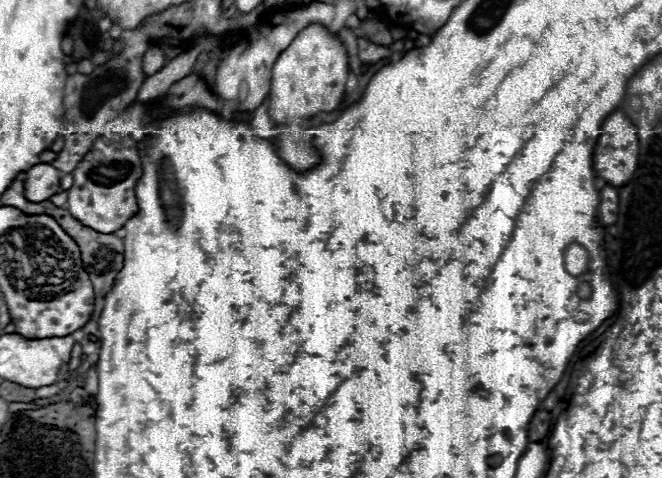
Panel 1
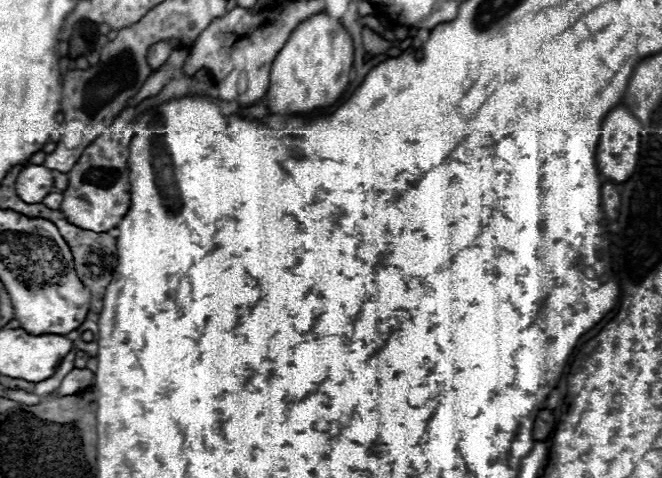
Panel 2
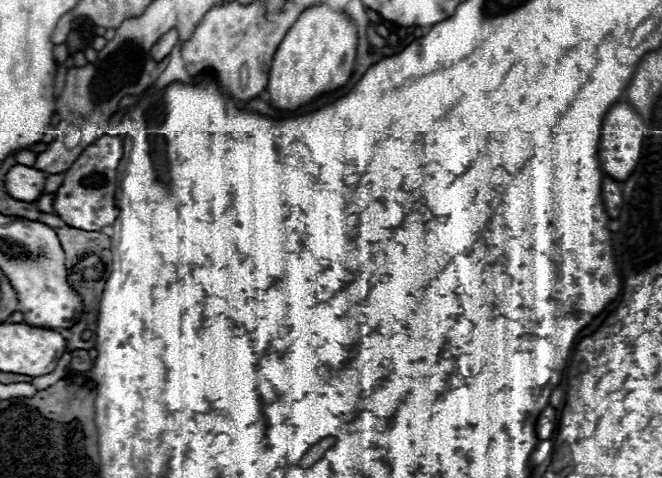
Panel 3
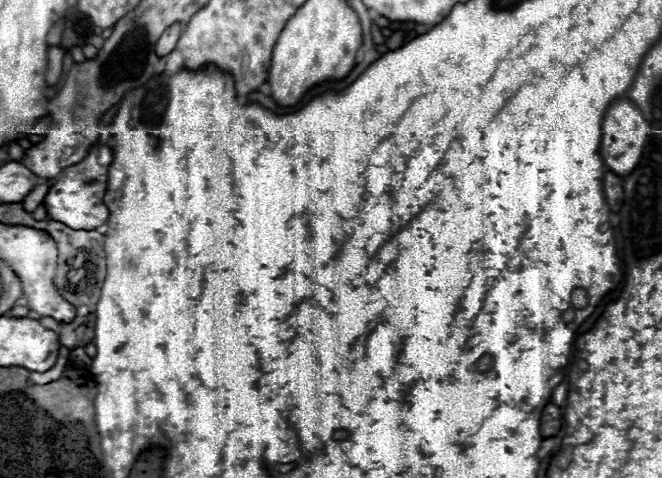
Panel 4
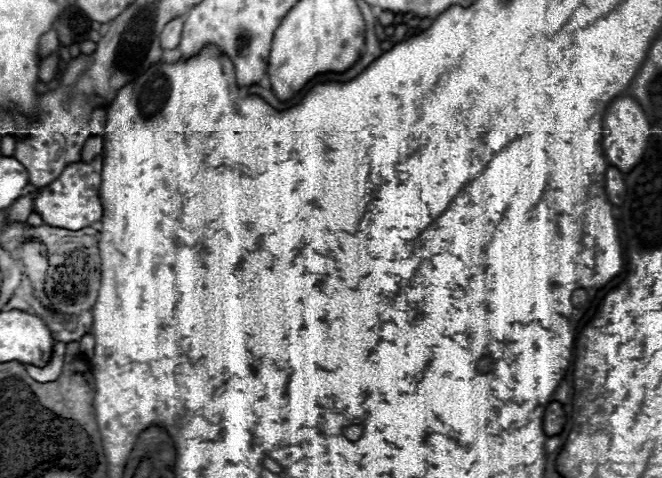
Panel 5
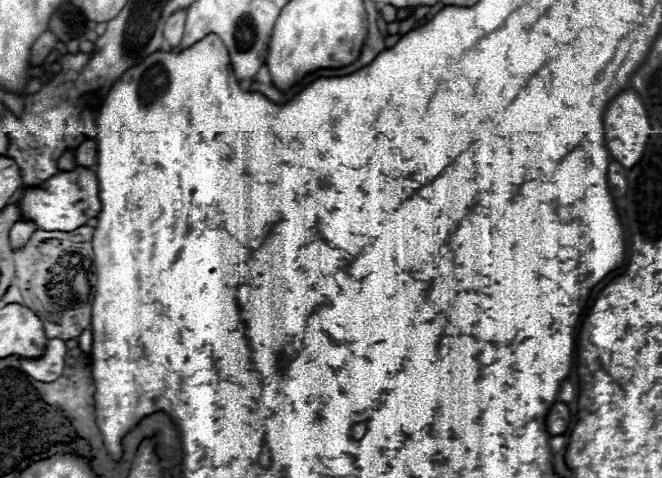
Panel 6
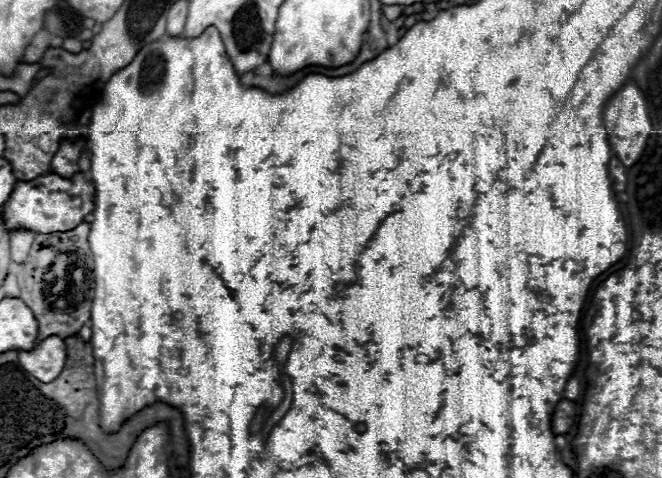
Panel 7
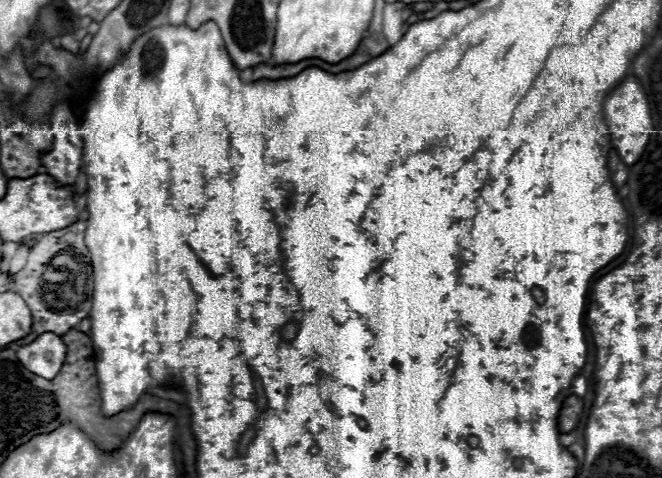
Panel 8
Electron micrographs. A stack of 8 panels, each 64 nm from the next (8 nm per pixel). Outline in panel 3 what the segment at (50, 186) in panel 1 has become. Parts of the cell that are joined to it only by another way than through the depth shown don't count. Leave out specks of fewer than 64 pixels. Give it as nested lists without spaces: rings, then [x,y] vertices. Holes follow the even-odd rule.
[[[16,164],[6,172],[4,188],[8,196],[16,196],[16,200],[36,200],[44,188],[44,178],[44,172]]]

